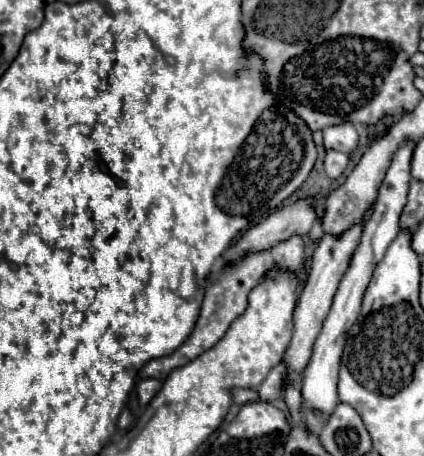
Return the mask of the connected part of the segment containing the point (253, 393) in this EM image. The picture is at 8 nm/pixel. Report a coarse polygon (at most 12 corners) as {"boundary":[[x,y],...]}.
{"boundary":[[235,390],[233,400],[237,404],[259,400],[257,390]]}

